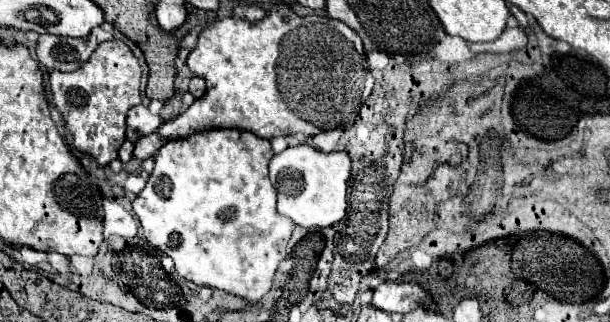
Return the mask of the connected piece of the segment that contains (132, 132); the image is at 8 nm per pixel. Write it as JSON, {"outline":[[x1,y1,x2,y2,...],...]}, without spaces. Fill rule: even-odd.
{"outline":[[143,104,133,106,127,118,127,140,137,142,141,136,155,132,161,124,163,124,163,118,157,114,151,114]]}

